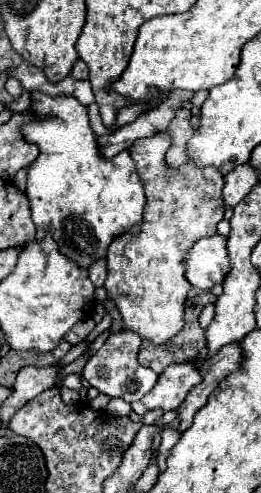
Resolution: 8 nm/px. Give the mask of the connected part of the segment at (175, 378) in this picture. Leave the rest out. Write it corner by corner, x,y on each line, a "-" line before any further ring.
186,362
180,366
168,366
168,370
164,370
164,374
160,374
152,392
148,392
144,398
136,400
132,404
132,410
136,414
144,414
144,412
156,410
156,408
174,410
186,400
190,388
200,382
202,382
202,376
194,368
192,362

